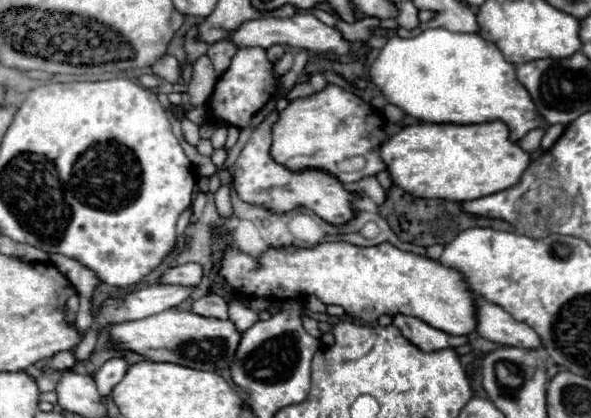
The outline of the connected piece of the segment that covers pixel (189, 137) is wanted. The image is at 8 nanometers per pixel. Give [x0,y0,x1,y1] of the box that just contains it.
[181,119,199,141]

